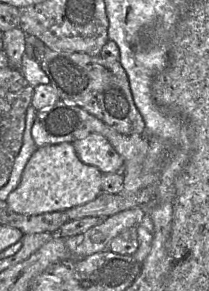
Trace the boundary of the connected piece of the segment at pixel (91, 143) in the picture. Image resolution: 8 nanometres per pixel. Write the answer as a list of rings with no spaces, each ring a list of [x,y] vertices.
[[[91,133],[82,139],[74,141],[72,144],[78,158],[83,163],[96,167],[102,174],[121,173],[124,159],[117,153],[103,135]]]

